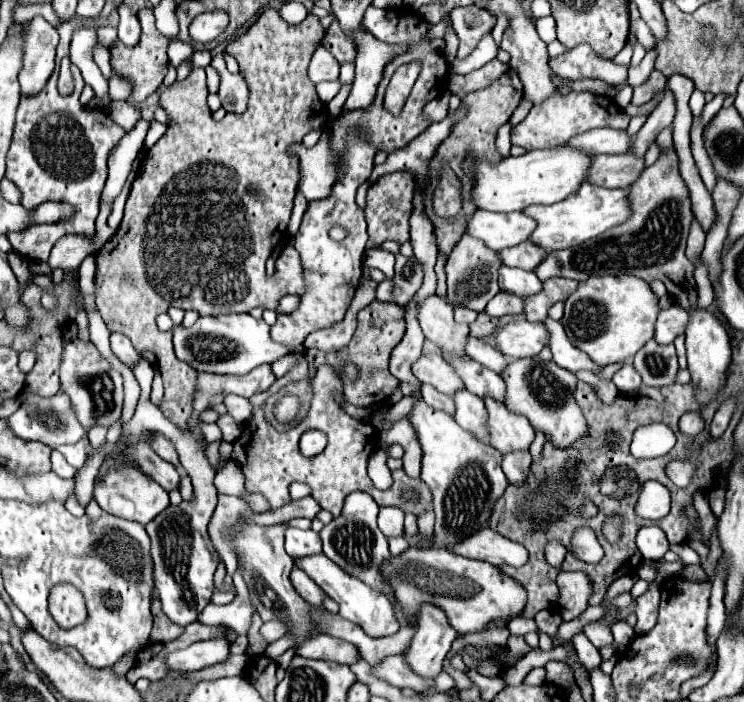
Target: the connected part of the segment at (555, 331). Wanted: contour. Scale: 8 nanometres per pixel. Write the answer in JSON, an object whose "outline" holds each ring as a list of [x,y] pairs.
{"outline":[[[547,317],[545,325],[550,330],[550,350],[554,354],[554,362],[560,366],[560,368],[566,368],[570,372],[578,372],[578,370],[590,370],[593,373],[598,373],[602,368],[595,364],[584,352],[576,350],[566,334],[564,334],[564,328],[560,322],[554,322],[552,318]]]}

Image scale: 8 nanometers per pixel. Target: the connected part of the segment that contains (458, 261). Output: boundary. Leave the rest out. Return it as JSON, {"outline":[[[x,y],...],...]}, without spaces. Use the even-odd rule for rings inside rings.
{"outline":[[[468,234],[460,238],[460,244],[456,244],[454,252],[450,252],[446,262],[448,272],[448,302],[452,306],[464,306],[476,312],[482,312],[488,304],[488,300],[500,292],[498,286],[498,268],[500,268],[500,256],[496,250],[488,248],[482,240],[476,240]]]}

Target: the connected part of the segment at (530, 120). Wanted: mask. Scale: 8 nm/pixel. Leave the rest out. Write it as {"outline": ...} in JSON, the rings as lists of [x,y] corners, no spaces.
{"outline":[[[570,92],[570,94],[554,94],[550,96],[546,102],[534,106],[530,110],[530,114],[518,124],[512,128],[512,134],[510,134],[510,140],[512,144],[516,146],[522,146],[526,150],[536,150],[536,148],[554,148],[554,146],[562,146],[566,144],[572,136],[576,134],[582,134],[586,130],[592,130],[592,128],[604,128],[604,126],[610,126],[610,128],[618,128],[618,130],[624,130],[628,128],[628,122],[630,122],[630,116],[620,110],[610,98],[606,96],[594,96],[590,92]]]}

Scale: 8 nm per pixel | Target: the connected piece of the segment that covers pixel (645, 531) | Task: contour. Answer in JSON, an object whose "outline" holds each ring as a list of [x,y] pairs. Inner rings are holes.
{"outline":[[[658,526],[640,528],[636,544],[646,560],[660,560],[670,550],[670,542],[666,540],[666,534]]]}

